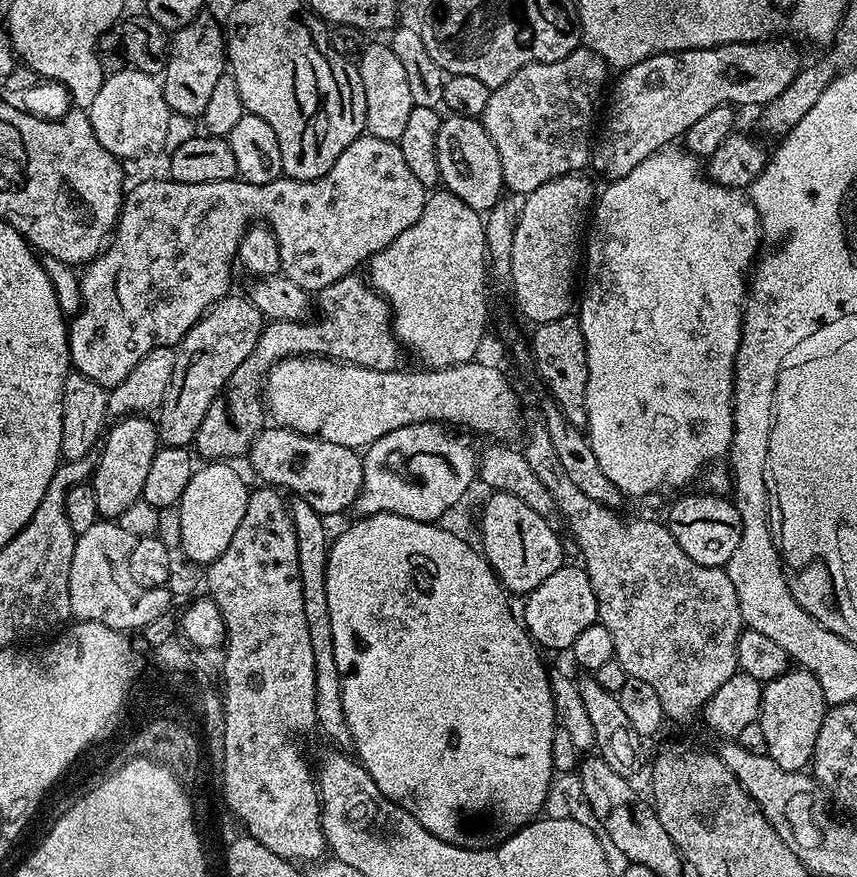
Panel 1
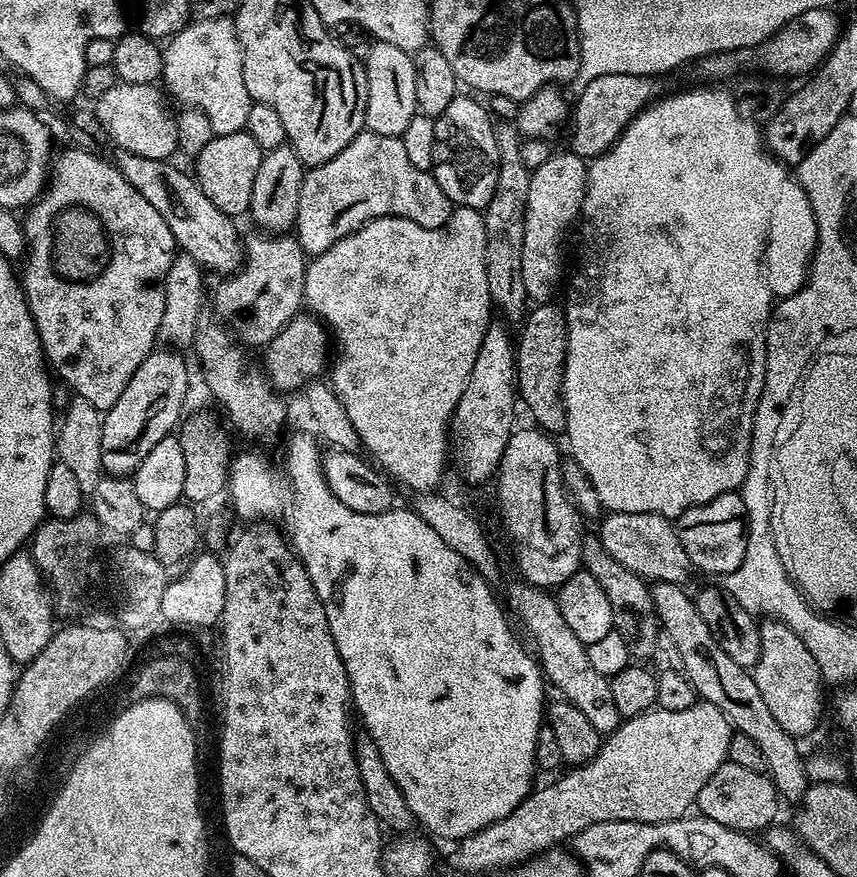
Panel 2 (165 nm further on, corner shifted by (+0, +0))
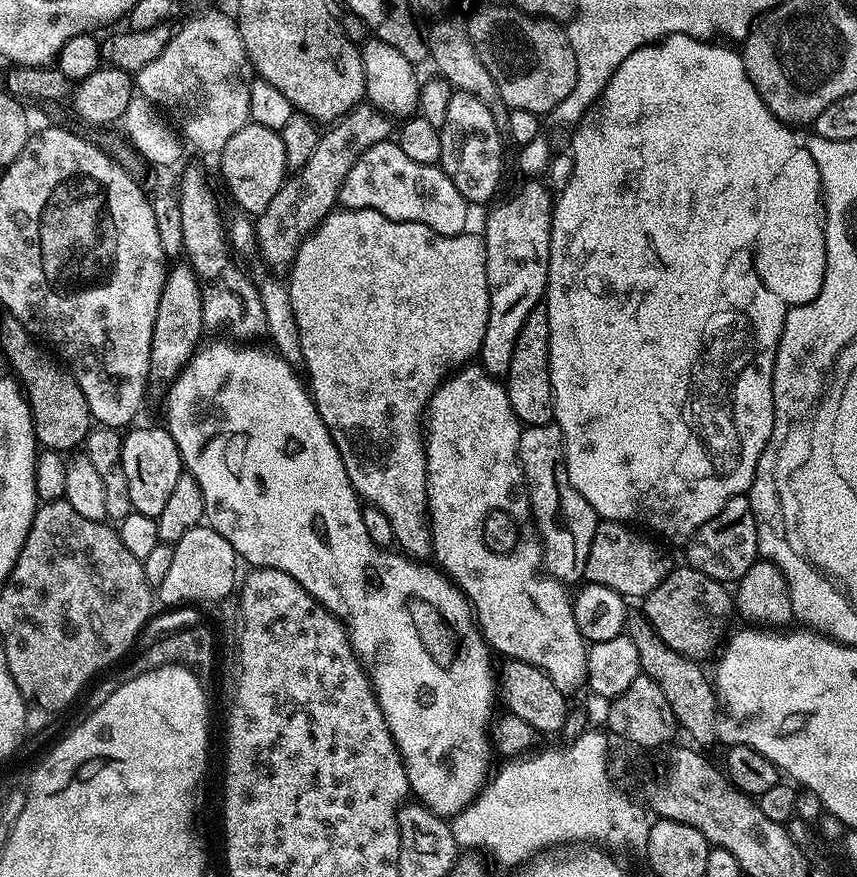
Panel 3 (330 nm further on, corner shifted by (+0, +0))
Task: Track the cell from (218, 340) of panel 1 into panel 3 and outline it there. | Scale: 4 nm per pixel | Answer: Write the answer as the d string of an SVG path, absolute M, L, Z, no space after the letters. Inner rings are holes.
M361 102L351 112L335 121L329 127L332 128L329 132L325 131L321 135L306 166L295 169L294 174L285 179L278 194L274 194L270 206L266 206L266 210L262 210L255 217L256 248L270 267L287 269L291 265L304 239L337 207L340 187L346 174L350 174L354 162L370 146L383 144L389 139L393 131L391 123L393 121L380 109Z

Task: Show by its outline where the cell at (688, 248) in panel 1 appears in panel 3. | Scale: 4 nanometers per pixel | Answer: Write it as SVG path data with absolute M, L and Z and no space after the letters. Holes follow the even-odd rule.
M670 34L670 35L669 35L669 36L665 36L665 37L664 37L664 39L663 39L663 40L661 40L661 41L659 41L659 42L653 42L653 43L651 43L651 44L644 44L644 45L643 45L643 46L641 46L641 48L639 48L639 49L638 49L638 50L634 50L634 54L630 54L630 58L626 58L626 62L622 62L622 66L618 66L618 70L617 70L617 71L616 71L616 72L615 72L615 74L613 74L613 75L612 75L612 80L611 80L611 82L609 82L609 83L608 83L608 84L607 84L607 85L606 85L606 87L605 87L605 88L604 88L604 89L603 89L603 90L602 90L602 94L601 94L601 95L600 95L600 97L598 97L598 99L597 99L597 100L596 100L596 102L595 102L595 104L593 104L593 105L592 105L592 107L591 107L591 108L589 108L589 109L588 109L588 111L587 111L587 112L585 112L585 114L584 114L584 116L583 116L583 117L582 117L582 119L581 119L581 120L580 120L580 121L579 121L579 122L578 122L578 123L577 123L577 124L576 124L576 125L575 125L575 128L574 128L574 131L576 131L576 133L574 133L574 134L573 134L573 136L572 136L572 173L570 173L570 174L569 174L569 176L568 176L568 185L566 185L566 186L565 186L565 188L564 188L564 189L562 189L562 190L561 190L561 192L560 192L560 197L559 197L559 194L558 194L558 195L557 195L557 196L556 196L556 197L555 197L555 200L554 200L554 207L553 207L553 210L552 210L552 233L551 233L551 234L550 234L550 250L549 250L549 251L548 251L548 287L547 287L547 289L546 289L546 307L547 307L547 309L548 309L548 321L549 321L549 322L550 322L550 382L551 382L551 383L552 383L552 411L553 411L553 413L554 413L554 422L555 422L555 423L556 423L556 425L558 425L558 427L559 427L559 428L560 428L560 432L561 432L561 434L563 434L563 436L564 436L564 461L565 461L565 462L566 462L566 470L567 470L567 471L568 471L568 477L569 477L569 478L570 478L570 486L574 486L574 490L578 490L578 494L582 494L582 498L586 498L586 502L590 502L590 506L591 506L591 507L592 507L592 508L593 508L593 509L594 509L594 510L595 510L595 512L596 512L596 514L597 514L597 517L599 517L599 519L600 519L600 520L601 520L601 521L606 521L606 520L615 520L615 521L623 521L623 522L632 522L632 521L634 521L634 520L632 520L632 519L634 519L634 518L635 518L635 516L641 516L641 518L642 518L642 519L644 519L644 520L648 520L648 524L649 524L649 526L650 526L650 527L652 527L652 528L653 528L653 530L654 530L654 531L656 531L656 532L661 532L661 534L662 534L662 535L664 535L664 536L665 536L665 538L666 538L666 539L668 539L668 540L681 540L681 542L687 542L687 541L689 541L689 540L691 540L691 539L692 539L692 535L694 535L694 533L696 533L696 532L697 532L697 530L698 530L698 529L700 529L700 528L701 528L701 527L702 527L702 525L703 525L703 524L705 524L705 523L706 523L706 522L710 522L710 518L714 518L714 514L718 514L718 510L722 510L722 506L726 506L726 502L730 502L730 498L734 498L734 497L735 497L735 496L742 496L742 495L745 495L745 493L747 493L747 491L748 491L748 488L749 488L749 487L750 487L750 486L751 486L751 484L752 484L752 480L753 480L753 479L754 479L754 477L756 477L756 468L757 468L757 466L759 466L759 462L760 462L760 455L761 455L761 454L762 454L762 450L763 450L763 449L764 449L764 448L767 448L767 447L769 447L769 444L770 444L770 441L771 441L771 440L772 440L772 439L773 439L773 434L772 434L772 431L773 431L773 430L774 430L774 390L773 390L773 389L772 389L772 375L773 375L773 374L774 374L774 358L775 358L775 357L776 357L776 354L777 354L777 352L778 352L778 342L779 342L779 341L780 341L780 339L781 339L781 338L782 338L782 330L783 330L783 329L784 329L784 323L785 323L785 322L786 322L786 318L787 318L787 317L788 317L788 309L789 309L789 307L790 307L790 306L801 306L801 305L803 305L803 304L805 304L805 303L806 303L806 302L810 302L810 301L811 301L811 300L812 300L812 299L814 299L814 298L815 298L815 297L816 297L816 296L817 296L817 294L819 294L819 293L820 293L820 291L821 291L821 290L822 290L822 282L823 282L823 281L824 281L824 271L825 271L825 270L826 270L826 238L825 238L825 237L824 237L824 205L823 205L823 203L822 203L822 193L821 193L821 190L820 190L820 175L819 175L819 174L818 174L818 166L817 166L817 165L816 165L816 163L815 163L815 162L814 162L814 158L810 158L810 150L809 150L809 149L808 149L808 148L807 148L807 147L806 147L806 146L805 146L805 145L804 145L804 144L803 144L803 143L802 143L802 140L799 140L799 138L798 138L798 137L796 137L796 136L795 136L795 134L794 134L794 133L792 133L792 132L795 132L795 131L793 131L793 129L792 129L792 128L791 128L791 127L789 127L789 125L787 125L787 124L783 124L783 123L782 123L782 121L781 121L781 120L779 120L779 118L778 118L778 117L777 117L777 116L776 116L776 115L774 115L774 113L773 113L773 112L771 112L771 110L769 110L769 109L768 109L768 107L767 107L767 106L766 106L766 102L762 102L762 98L761 98L761 97L760 97L760 95L759 95L759 94L758 94L758 90L754 90L754 86L753 86L753 85L752 85L752 83L751 83L751 82L750 82L750 78L749 78L749 77L748 77L748 75L747 75L747 74L746 74L746 70L745 70L745 69L744 69L744 58L743 58L743 55L741 55L741 53L740 53L740 52L739 52L739 51L736 51L736 52L731 52L731 50L730 50L730 49L728 49L728 48L731 48L731 47L728 47L728 46L725 46L725 45L724 45L724 44L723 44L723 43L720 43L720 42L709 42L709 41L707 41L707 40L695 40L695 39L694 39L694 38L693 38L693 37L692 37L692 36L687 36L687 35L686 35L686 34Z

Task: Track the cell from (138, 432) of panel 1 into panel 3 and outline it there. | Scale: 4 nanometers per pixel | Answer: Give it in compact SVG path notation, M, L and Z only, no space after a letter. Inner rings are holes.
M186 264L169 269L165 277L162 295L158 300L157 317L154 320L151 338L150 370L151 387L165 387L173 383L192 359L199 347L201 334L204 334L202 322L201 290L199 280Z

